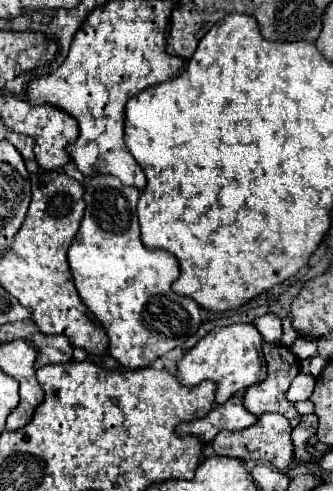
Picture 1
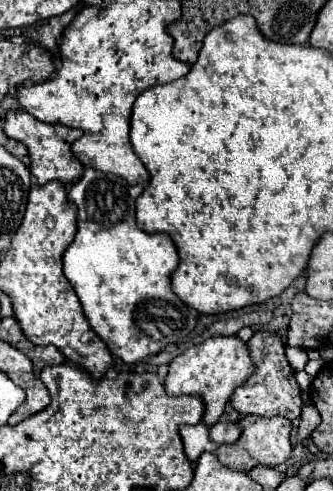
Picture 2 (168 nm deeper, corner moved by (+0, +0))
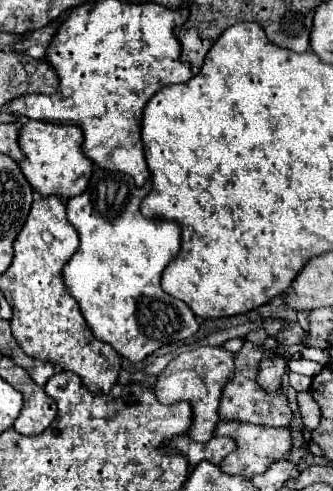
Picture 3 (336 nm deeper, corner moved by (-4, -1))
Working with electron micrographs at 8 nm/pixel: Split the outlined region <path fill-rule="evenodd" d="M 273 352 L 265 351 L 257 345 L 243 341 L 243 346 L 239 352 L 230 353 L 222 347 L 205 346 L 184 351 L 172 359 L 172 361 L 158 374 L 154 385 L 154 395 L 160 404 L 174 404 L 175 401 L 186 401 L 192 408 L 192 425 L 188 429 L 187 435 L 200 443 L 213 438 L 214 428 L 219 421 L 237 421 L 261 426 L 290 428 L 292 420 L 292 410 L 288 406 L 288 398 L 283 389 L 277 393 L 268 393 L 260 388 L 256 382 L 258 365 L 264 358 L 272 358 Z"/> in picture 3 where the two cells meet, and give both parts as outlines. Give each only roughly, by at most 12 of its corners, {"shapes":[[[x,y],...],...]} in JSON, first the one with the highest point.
{"shapes":[[[243,341],[220,398],[221,421],[290,428],[283,389],[256,382],[273,352]],[[184,351],[158,374],[160,404],[186,401],[187,435],[213,438],[233,353]]]}

